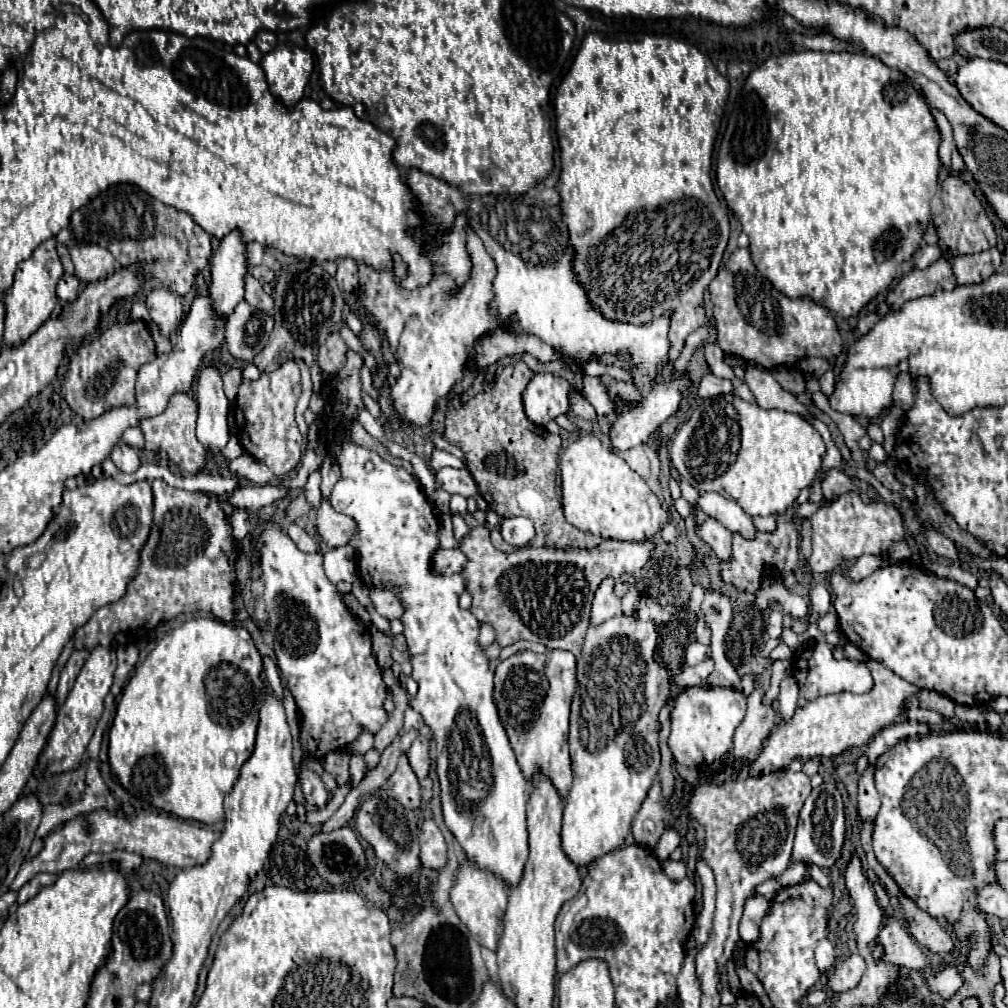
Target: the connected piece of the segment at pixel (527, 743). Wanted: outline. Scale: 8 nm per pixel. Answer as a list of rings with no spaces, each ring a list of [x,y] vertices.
[[[521,650],[497,664],[493,700],[499,710],[499,720],[507,732],[519,768],[527,782],[541,772],[551,780],[553,788],[567,800],[571,790],[571,760],[567,748],[569,710],[577,686],[577,658],[565,650],[535,654]]]

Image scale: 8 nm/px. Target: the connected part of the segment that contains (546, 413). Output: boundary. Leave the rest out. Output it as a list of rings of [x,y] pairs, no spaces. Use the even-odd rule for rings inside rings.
[[[535,374],[523,392],[525,414],[531,422],[545,426],[561,414],[571,410],[569,392],[573,386],[565,378],[557,378],[553,374]]]

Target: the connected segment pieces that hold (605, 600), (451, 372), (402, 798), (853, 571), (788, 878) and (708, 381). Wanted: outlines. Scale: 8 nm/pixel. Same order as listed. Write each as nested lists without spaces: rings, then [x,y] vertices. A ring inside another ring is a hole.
[[[605,578],[605,582],[601,582],[601,586],[597,588],[597,594],[593,598],[593,608],[591,608],[591,624],[599,626],[605,620],[613,618],[613,616],[621,616],[621,600],[613,594],[613,578]]]
[[[467,226],[467,252],[473,266],[469,280],[457,288],[457,292],[453,292],[455,282],[449,274],[437,274],[427,286],[405,290],[399,280],[407,278],[407,266],[399,254],[393,254],[393,266],[387,270],[375,270],[363,262],[357,264],[357,302],[361,314],[371,314],[375,326],[387,334],[393,334],[395,328],[403,328],[397,344],[397,362],[401,366],[401,374],[389,390],[397,424],[407,424],[411,428],[427,426],[435,414],[437,400],[447,396],[463,378],[465,364],[473,354],[477,340],[499,324],[489,306],[493,302],[493,278],[497,274],[497,266],[471,226]]]
[[[403,754],[399,758],[397,770],[393,772],[393,776],[389,778],[389,782],[385,784],[385,790],[391,798],[395,798],[403,808],[415,810],[421,804],[421,792],[419,792],[419,782],[417,776],[413,772],[413,768],[407,762],[407,756]]]
[[[863,556],[863,558],[855,560],[855,564],[849,568],[849,576],[853,580],[861,580],[861,578],[869,576],[871,572],[875,572],[877,568],[881,568],[883,564],[885,564],[885,560],[879,556]]]
[[[791,862],[787,866],[785,872],[781,872],[779,876],[775,876],[773,880],[777,880],[781,886],[795,886],[797,882],[803,882],[805,878],[809,878],[809,870],[805,862]]]
[[[705,374],[699,382],[697,396],[699,398],[713,398],[717,394],[731,394],[731,392],[733,392],[731,380],[723,380],[723,378],[717,378],[713,374]]]

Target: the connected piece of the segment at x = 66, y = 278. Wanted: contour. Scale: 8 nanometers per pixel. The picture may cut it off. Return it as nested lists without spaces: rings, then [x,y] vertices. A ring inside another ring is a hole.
[[[63,274],[57,282],[57,296],[63,302],[71,302],[73,298],[77,298],[79,292],[79,278],[75,274]]]

